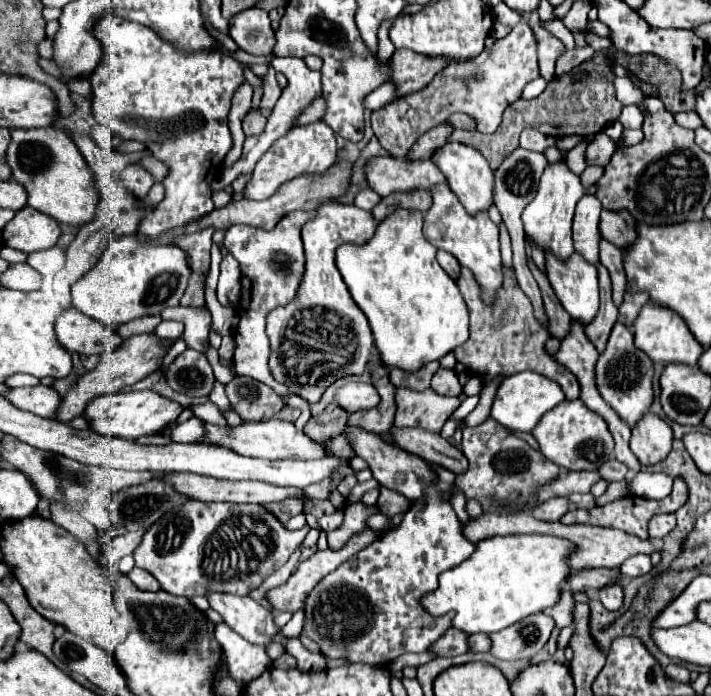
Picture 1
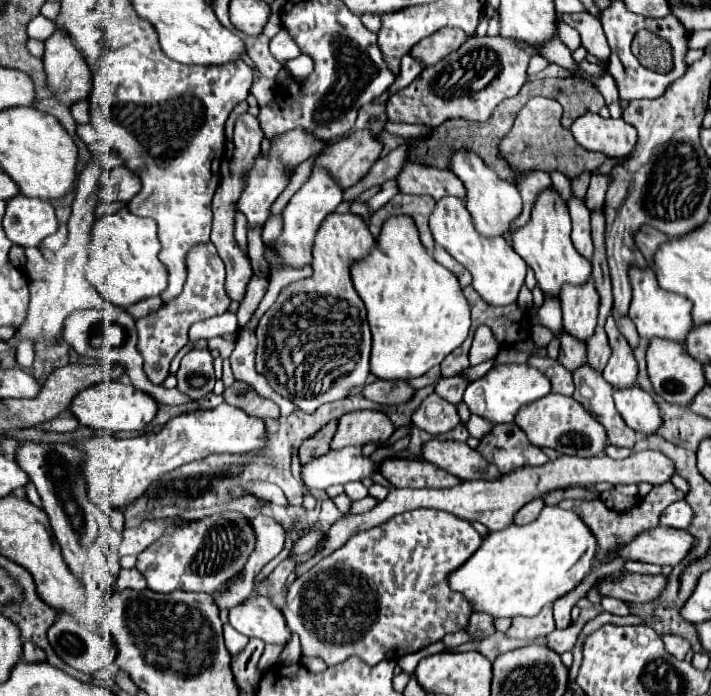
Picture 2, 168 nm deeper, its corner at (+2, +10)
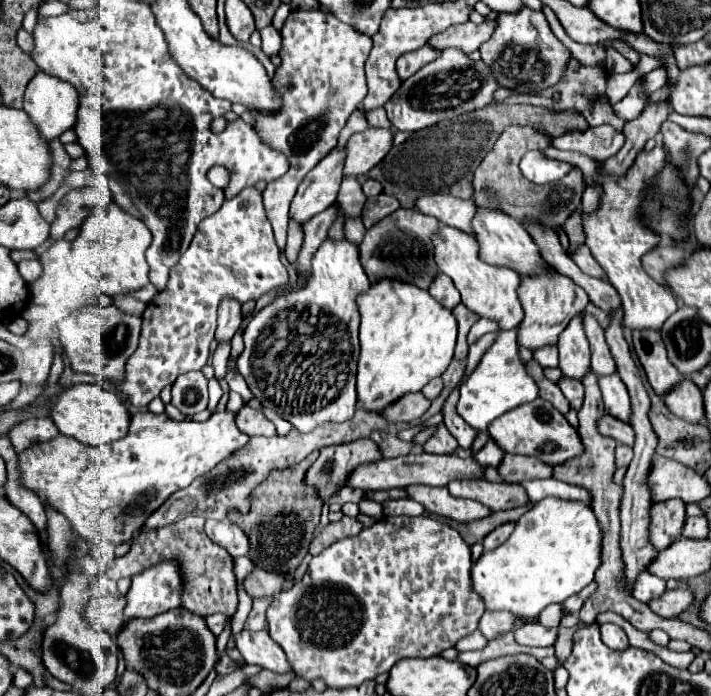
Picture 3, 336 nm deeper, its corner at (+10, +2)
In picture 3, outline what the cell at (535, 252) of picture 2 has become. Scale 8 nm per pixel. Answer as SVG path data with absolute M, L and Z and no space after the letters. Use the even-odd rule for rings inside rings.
M556 272L556 276L520 276L518 296L524 308L524 320L518 332L518 342L530 350L536 350L546 344L556 344L558 334L566 328L570 318L580 314L590 302L588 294L560 272Z

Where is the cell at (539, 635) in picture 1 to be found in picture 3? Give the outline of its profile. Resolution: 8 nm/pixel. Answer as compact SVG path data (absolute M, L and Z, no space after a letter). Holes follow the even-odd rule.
M526 624L514 632L514 638L518 644L526 646L552 646L556 640L558 628L544 628L540 624Z

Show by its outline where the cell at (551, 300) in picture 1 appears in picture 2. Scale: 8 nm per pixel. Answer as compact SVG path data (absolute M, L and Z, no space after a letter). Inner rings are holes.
M566 332L560 338L560 358L558 362L568 370L574 372L580 366L586 364L586 346L584 344L576 344L576 340L572 340Z

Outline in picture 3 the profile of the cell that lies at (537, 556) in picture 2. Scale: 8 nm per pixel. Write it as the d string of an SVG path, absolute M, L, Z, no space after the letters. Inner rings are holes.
M544 498L528 510L518 522L512 536L496 550L486 550L472 568L472 590L484 600L486 610L506 610L514 616L534 618L548 604L562 604L572 594L580 592L594 580L600 564L602 532L594 512L582 502L566 502L558 498Z

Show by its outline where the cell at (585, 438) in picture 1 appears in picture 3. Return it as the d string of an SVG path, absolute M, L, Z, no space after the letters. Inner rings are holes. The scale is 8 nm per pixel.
M536 398L530 404L522 404L520 408L514 408L512 412L496 418L488 428L488 434L494 438L494 442L504 452L536 456L550 466L576 458L584 450L578 430L574 426L570 426L570 422L556 408L552 408L552 404L548 404L546 400L540 400L540 398Z

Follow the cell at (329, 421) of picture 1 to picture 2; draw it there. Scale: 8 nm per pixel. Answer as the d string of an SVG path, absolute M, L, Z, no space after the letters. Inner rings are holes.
M330 422L330 424L326 424L316 436L312 436L312 440L306 440L306 442L300 446L300 452L298 452L300 464L310 462L312 458L324 456L324 454L330 450L330 440L332 440L334 432L336 432L336 422Z

